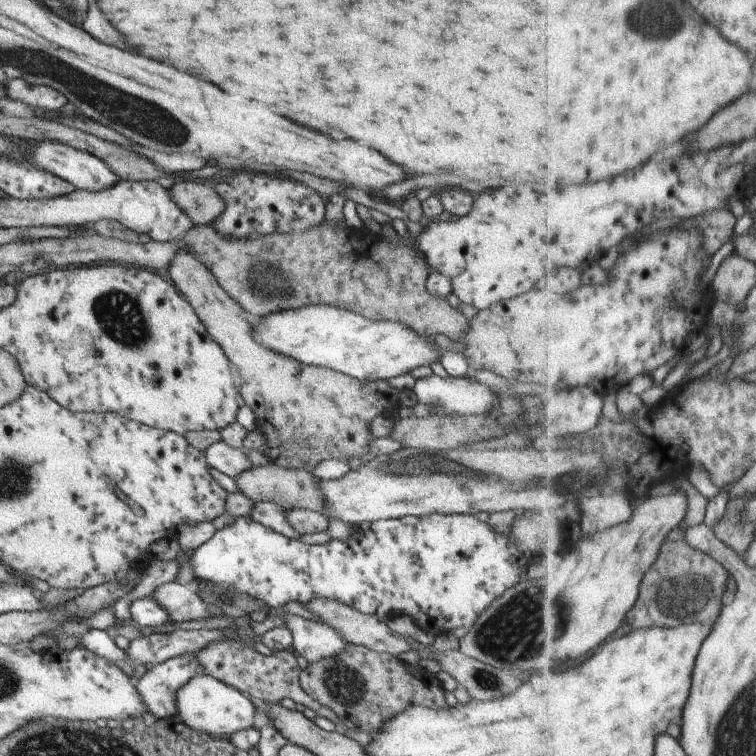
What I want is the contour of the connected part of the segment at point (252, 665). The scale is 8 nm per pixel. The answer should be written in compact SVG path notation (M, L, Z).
M223 629L222 633L226 636L223 641L210 643L201 651L192 654L196 656L197 663L199 664L198 672L200 674L211 676L223 682L223 684L235 688L256 705L263 703L265 705L275 705L283 701L283 699L290 699L293 701L293 704L301 704L311 709L317 716L333 722L337 729L345 735L347 734L351 740L357 742L363 748L370 746L377 739L377 733L367 734L358 730L349 731L344 726L339 726L339 720L337 720L331 709L318 704L303 692L298 684L298 675L300 672L295 662L296 655L291 649L276 651L271 656L262 656L253 647L249 647L248 645L243 647L240 644L240 639L236 638L238 635L236 632L230 629Z

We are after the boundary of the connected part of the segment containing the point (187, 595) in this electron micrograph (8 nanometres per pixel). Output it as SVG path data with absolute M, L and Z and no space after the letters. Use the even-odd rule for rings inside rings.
M170 581L159 586L152 600L159 604L167 612L170 621L188 621L210 618L205 604L187 585L179 585L176 581Z

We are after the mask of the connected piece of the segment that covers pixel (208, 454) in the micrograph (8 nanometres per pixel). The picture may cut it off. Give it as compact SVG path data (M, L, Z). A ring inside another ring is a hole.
M218 441L203 452L205 461L210 468L235 480L237 476L241 475L241 472L253 467L243 449L245 448L229 447L222 441Z

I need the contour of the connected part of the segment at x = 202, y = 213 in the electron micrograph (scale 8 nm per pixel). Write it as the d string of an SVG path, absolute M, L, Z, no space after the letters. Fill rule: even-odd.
M175 181L167 190L177 208L191 220L192 226L209 225L223 212L225 202L210 186L190 181Z

